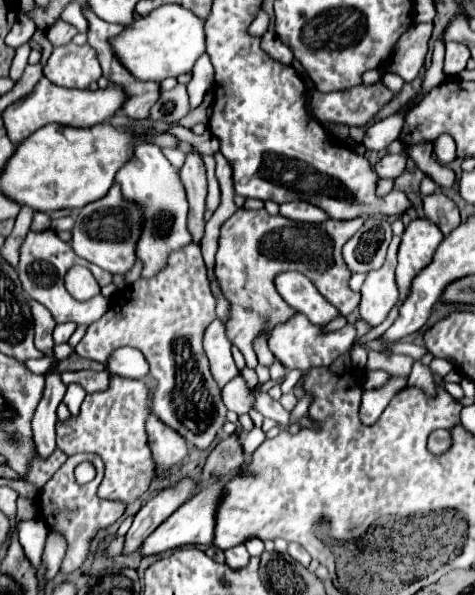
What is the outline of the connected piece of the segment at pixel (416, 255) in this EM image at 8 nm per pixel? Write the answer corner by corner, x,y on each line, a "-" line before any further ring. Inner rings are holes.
416,218
416,220
412,220
408,226
406,226
406,230
404,230
404,234
402,234
402,242
400,242
400,250
398,250
398,268
396,268
396,286
398,286
398,292
400,292
400,298
398,298
398,302
396,302
396,306
390,310
390,314
388,314
388,318
380,324
380,326
376,326
376,328
372,328
370,332
366,332
364,336
360,336
356,342
354,342
354,346
360,346
360,344
366,344
366,342
370,342
370,340
376,340
376,338
380,338
380,334
384,334
384,330
398,318
398,310
400,310
400,306
402,306
402,302
408,298
408,294
410,294
410,286
412,286
412,280
418,276
418,272
422,270
422,268
426,268
430,262
432,262
432,256
434,256
434,250
438,248
438,244
442,242
442,232
438,230
438,226
434,226
430,220
426,220
426,218

